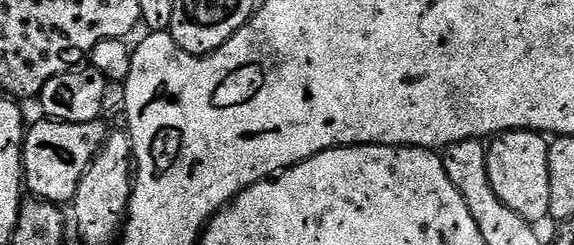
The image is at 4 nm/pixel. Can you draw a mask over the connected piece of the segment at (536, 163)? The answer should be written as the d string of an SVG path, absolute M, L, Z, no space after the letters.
M500 132L487 148L487 169L493 194L521 218L532 222L547 220L549 210L549 143L546 135L538 132Z

